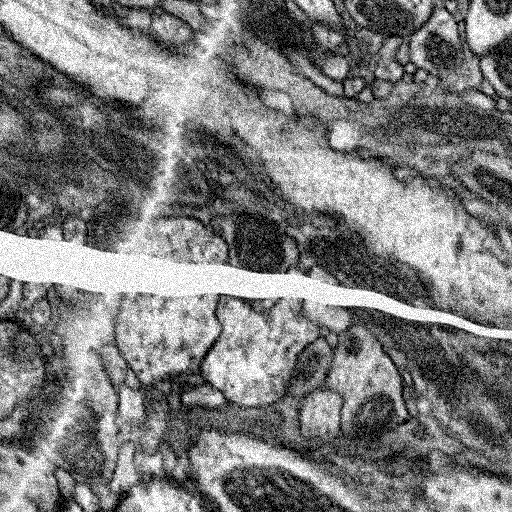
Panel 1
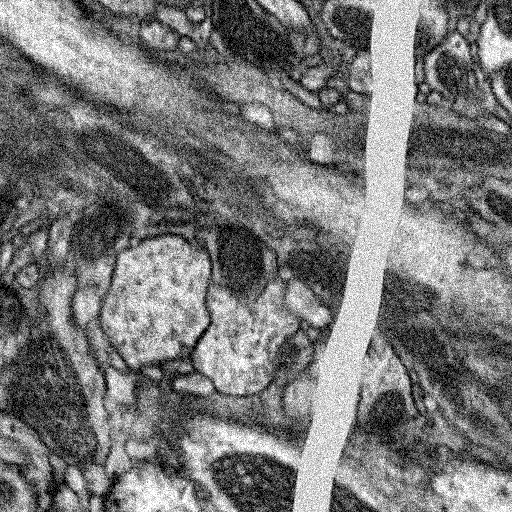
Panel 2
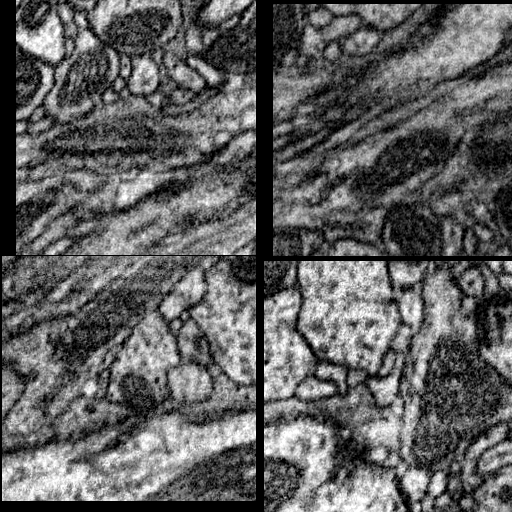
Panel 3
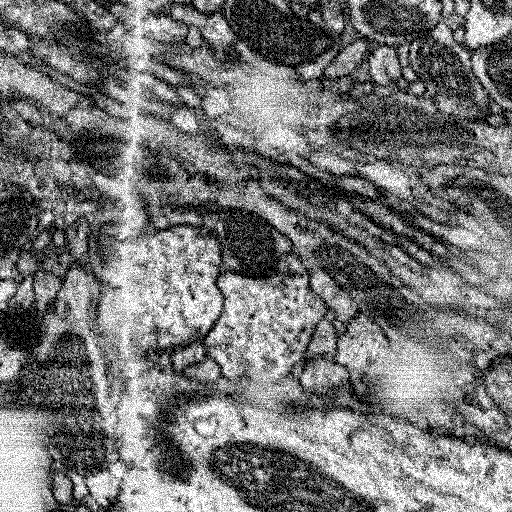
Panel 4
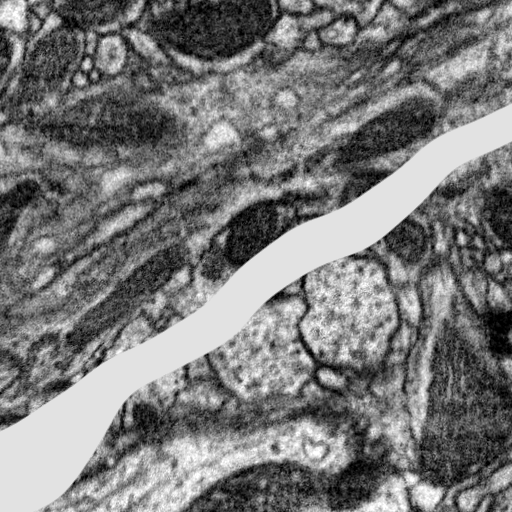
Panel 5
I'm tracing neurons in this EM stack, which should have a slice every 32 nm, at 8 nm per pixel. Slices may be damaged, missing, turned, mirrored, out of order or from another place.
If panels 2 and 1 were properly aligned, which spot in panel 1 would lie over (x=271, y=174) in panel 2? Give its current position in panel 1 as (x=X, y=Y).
(x=288, y=161)

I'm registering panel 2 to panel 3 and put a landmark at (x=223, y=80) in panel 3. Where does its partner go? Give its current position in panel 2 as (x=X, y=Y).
(x=286, y=78)

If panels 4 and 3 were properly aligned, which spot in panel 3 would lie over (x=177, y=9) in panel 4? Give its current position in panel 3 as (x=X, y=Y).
(x=350, y=24)

